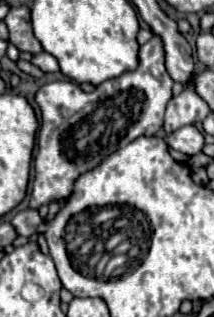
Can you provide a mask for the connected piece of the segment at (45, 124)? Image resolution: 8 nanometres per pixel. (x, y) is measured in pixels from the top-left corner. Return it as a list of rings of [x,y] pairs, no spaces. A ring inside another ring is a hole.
[[[159,36],[141,46],[137,70],[107,80],[89,94],[71,80],[45,84],[35,98],[41,108],[41,130],[29,208],[39,210],[53,200],[67,200],[81,174],[93,170],[109,154],[135,138],[153,136],[161,130],[171,88],[173,80],[165,70],[165,50]]]

